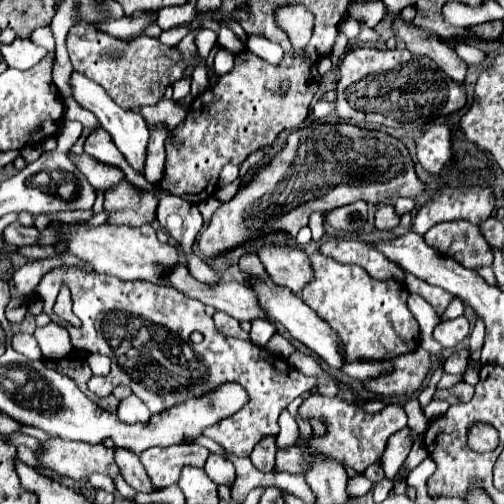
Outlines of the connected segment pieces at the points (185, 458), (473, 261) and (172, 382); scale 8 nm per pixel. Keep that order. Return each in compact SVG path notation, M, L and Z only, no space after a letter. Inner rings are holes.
M172 445L168 449L152 447L140 453L140 461L154 489L170 487L178 481L184 465L204 467L210 451L202 445Z
M449 221L434 225L427 231L425 242L444 253L454 257L468 269L478 271L480 267L492 267L494 255L490 245L480 235L478 227L468 221Z
M60 265L50 269L34 289L34 297L44 303L44 313L52 321L60 321L60 317L52 313L52 305L62 285L70 289L76 307L74 311L82 321L82 327L66 325L72 345L112 359L110 375L88 381L88 389L96 397L108 397L116 385L128 385L146 403L150 413L158 413L174 403L198 397L220 383L240 383L250 395L246 409L240 409L232 417L204 431L206 437L214 439L236 457L248 457L262 437L278 435L280 411L298 395L316 387L316 379L298 373L286 359L264 347L256 347L250 341L222 335L214 327L212 317L204 313L200 301L194 301L172 287L140 279L120 281L116 277L98 275L96 271L84 271L78 265ZM192 331L200 331L204 341L194 345L190 341Z

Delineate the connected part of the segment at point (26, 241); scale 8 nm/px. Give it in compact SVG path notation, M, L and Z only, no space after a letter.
M12 223L4 229L4 241L10 245L36 245L40 243L40 231L36 227L22 227L20 223Z

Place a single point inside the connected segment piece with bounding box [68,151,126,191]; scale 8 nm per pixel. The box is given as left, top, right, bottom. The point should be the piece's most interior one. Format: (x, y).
(101, 175)

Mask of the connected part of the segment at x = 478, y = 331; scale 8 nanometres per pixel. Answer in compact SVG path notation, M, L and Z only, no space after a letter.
M476 319L476 325L470 333L470 351L480 349L484 343L484 323L480 323L480 319Z

